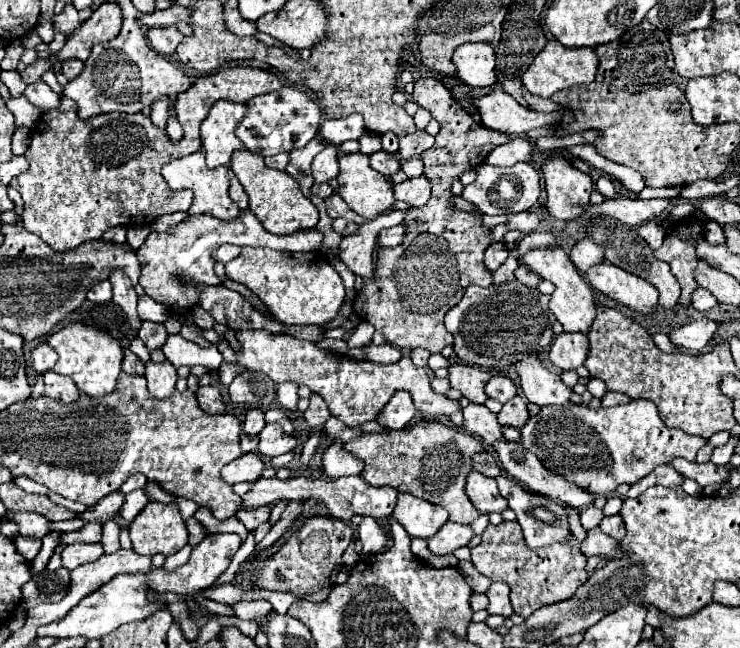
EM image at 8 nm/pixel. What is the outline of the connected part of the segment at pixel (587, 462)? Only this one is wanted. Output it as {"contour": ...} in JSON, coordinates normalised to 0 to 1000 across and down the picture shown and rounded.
{"contour":[[[853,619],[834,628],[799,631],[796,625],[764,622],[753,628],[731,628],[728,640],[715,644],[704,659],[704,687],[720,696],[742,727],[774,739],[780,752],[791,752],[804,764],[828,764],[839,745],[861,745],[888,718],[907,715],[915,705],[939,711],[942,696],[955,681],[904,662],[893,653],[885,622]]]}

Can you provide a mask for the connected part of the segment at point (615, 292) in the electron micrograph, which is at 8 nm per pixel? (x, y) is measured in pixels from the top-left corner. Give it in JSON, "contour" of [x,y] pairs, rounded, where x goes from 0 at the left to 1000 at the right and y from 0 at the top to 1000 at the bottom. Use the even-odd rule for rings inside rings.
{"contour":[[[823,403],[799,412],[791,421],[791,431],[801,446],[818,452],[823,461],[869,486],[882,483],[882,474],[888,471],[888,446],[877,434],[847,421]]]}

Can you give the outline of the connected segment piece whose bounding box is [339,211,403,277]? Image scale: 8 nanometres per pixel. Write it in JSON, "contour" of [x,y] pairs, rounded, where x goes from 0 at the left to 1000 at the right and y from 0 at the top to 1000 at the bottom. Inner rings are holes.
{"contour":[[[526,326],[507,341],[496,341],[488,347],[485,360],[464,366],[458,378],[458,400],[488,427],[504,427],[504,384],[509,360],[520,350],[531,350],[545,341],[545,326]]]}

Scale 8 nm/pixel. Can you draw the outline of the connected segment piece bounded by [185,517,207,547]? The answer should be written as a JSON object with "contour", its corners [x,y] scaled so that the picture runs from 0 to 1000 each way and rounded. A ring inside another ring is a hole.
{"contour":[[[264,798],[253,801],[250,810],[253,810],[253,819],[255,819],[255,841],[264,844],[264,841],[280,826],[280,819],[277,819],[277,813],[274,813]]]}

